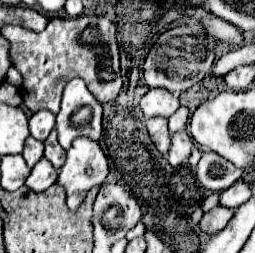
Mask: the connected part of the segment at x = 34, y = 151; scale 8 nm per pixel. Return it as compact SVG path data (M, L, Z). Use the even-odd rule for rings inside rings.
M29 136L29 138L27 138L27 142L25 142L23 158L25 158L27 166L29 166L29 168L33 168L33 166L43 158L43 142L39 142L39 140L35 140L33 136Z

